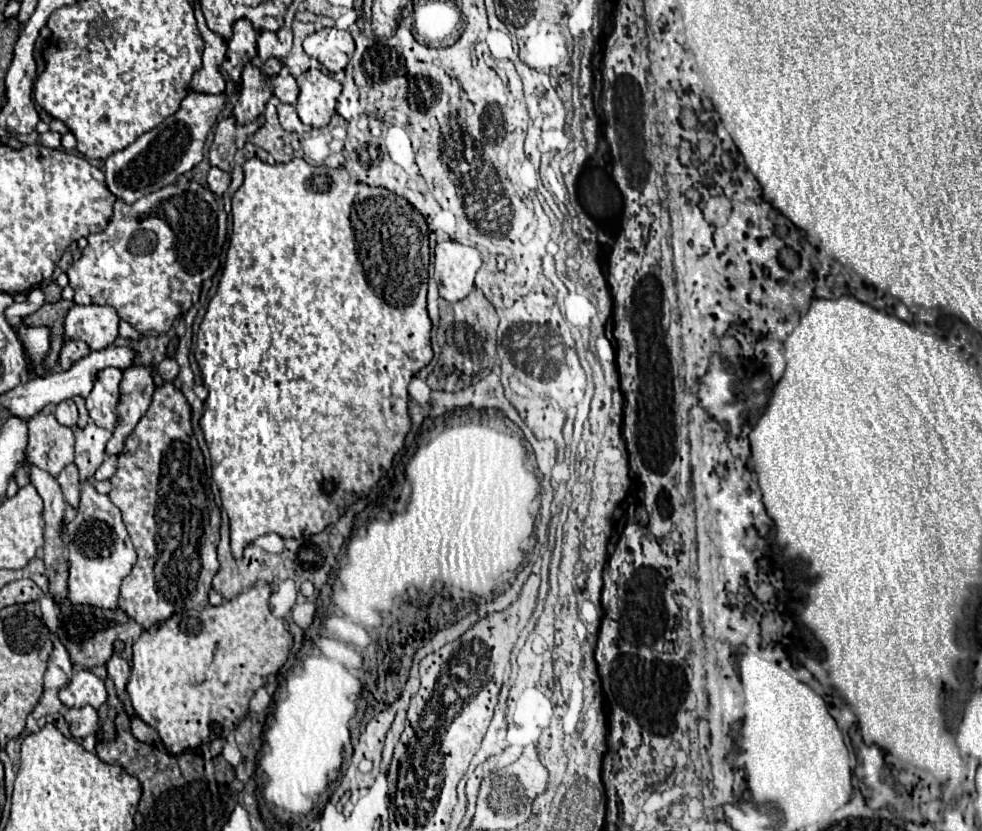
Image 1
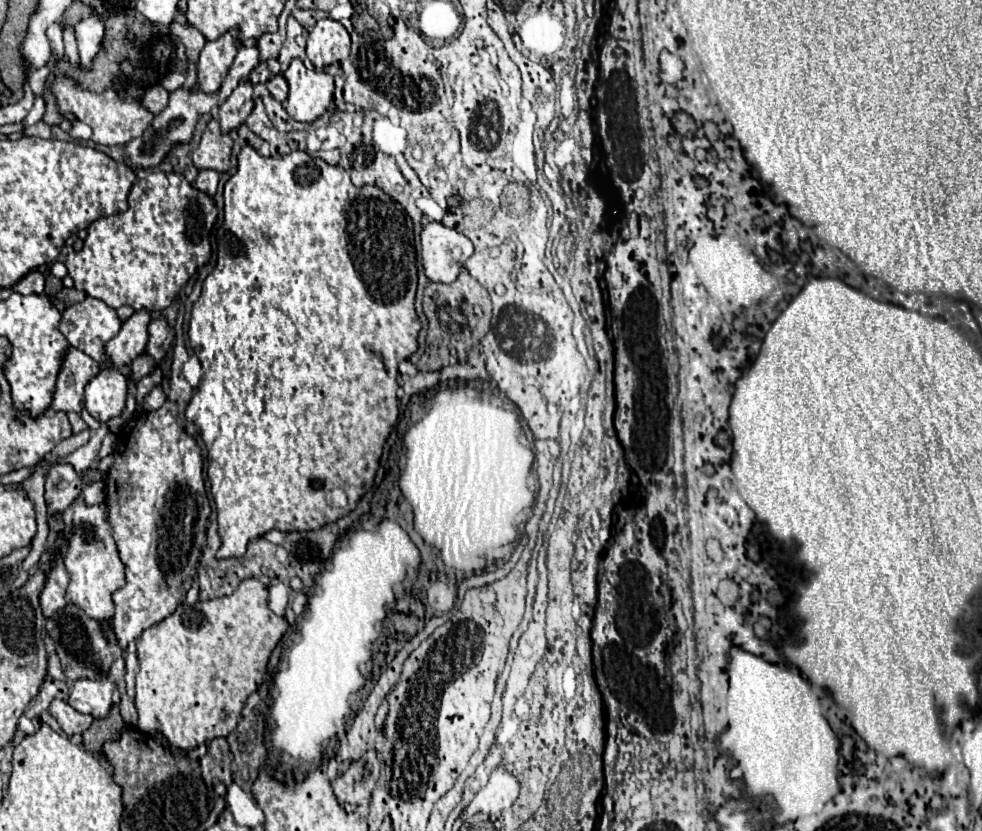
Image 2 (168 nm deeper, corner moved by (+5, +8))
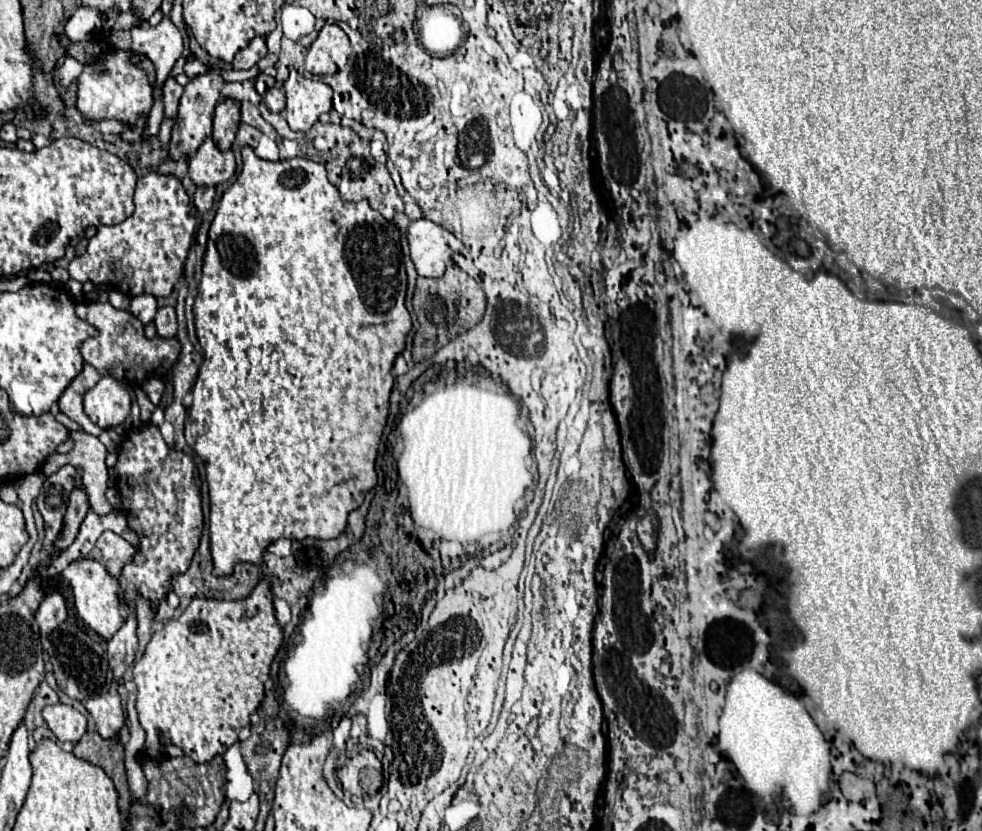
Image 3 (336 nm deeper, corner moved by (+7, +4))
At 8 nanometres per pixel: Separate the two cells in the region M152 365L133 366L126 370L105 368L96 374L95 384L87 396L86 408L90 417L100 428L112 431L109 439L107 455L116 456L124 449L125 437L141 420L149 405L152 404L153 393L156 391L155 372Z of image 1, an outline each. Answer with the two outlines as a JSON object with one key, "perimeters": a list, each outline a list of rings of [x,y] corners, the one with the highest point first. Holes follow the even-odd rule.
{"perimeters":[[[[152,365],[133,366],[122,371],[120,385],[121,399],[117,407],[120,423],[112,431],[109,439],[107,455],[116,456],[124,449],[125,437],[141,420],[149,405],[152,404],[156,391],[155,372]]],[[[112,367],[96,374],[95,384],[86,399],[86,408],[90,421],[100,428],[113,431],[120,423],[117,407],[121,399],[122,377],[122,370]]]]}

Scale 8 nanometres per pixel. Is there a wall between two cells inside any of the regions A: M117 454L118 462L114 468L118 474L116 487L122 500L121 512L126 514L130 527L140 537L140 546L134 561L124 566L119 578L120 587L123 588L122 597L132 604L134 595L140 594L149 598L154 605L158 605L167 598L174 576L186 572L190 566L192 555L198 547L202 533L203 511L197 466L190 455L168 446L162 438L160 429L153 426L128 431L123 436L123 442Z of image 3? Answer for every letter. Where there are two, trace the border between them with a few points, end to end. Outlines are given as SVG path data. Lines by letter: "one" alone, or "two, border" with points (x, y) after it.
A: one

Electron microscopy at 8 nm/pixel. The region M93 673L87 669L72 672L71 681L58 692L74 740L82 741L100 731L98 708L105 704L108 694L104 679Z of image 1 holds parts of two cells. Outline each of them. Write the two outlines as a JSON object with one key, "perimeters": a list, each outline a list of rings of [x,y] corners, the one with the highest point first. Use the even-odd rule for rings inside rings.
{"perimeters":[[[[91,670],[72,672],[71,681],[58,692],[65,709],[84,708],[90,705],[98,710],[105,704],[108,694],[104,679],[98,678]]],[[[90,705],[84,706],[84,708],[65,709],[63,715],[74,740],[82,741],[91,734],[95,735],[100,731],[98,710],[93,709]]]]}

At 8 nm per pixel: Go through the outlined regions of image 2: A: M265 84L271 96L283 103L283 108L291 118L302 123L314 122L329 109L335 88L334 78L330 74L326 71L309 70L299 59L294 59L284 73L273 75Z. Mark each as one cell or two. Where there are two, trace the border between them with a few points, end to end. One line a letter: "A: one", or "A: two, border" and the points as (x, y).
A: two, border (283, 73), (282, 75), (288, 86), (287, 96), (283, 103)

